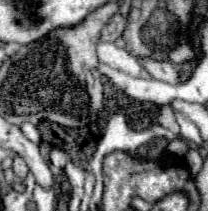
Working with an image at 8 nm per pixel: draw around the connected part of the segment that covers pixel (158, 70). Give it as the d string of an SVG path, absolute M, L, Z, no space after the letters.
M143 58L141 60L145 70L155 78L155 80L163 80L169 84L177 84L179 76L177 76L177 68L173 62L169 60L153 60L153 58Z

